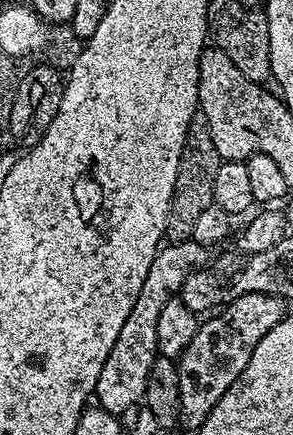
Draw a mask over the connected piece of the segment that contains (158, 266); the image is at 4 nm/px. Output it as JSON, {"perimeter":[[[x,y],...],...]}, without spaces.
{"perimeter":[[[167,242],[159,250],[152,261],[152,269],[148,269],[148,277],[144,277],[144,285],[136,297],[136,305],[132,305],[132,313],[124,317],[124,326],[116,336],[116,345],[112,345],[112,353],[108,353],[108,361],[104,361],[104,369],[100,369],[100,377],[94,386],[97,406],[113,415],[121,416],[122,411],[129,409],[133,403],[141,404],[146,394],[148,373],[158,358],[156,345],[156,321],[160,321],[160,309],[169,299],[181,292],[184,281],[192,271],[205,267],[212,258],[211,252],[199,243]]]}

